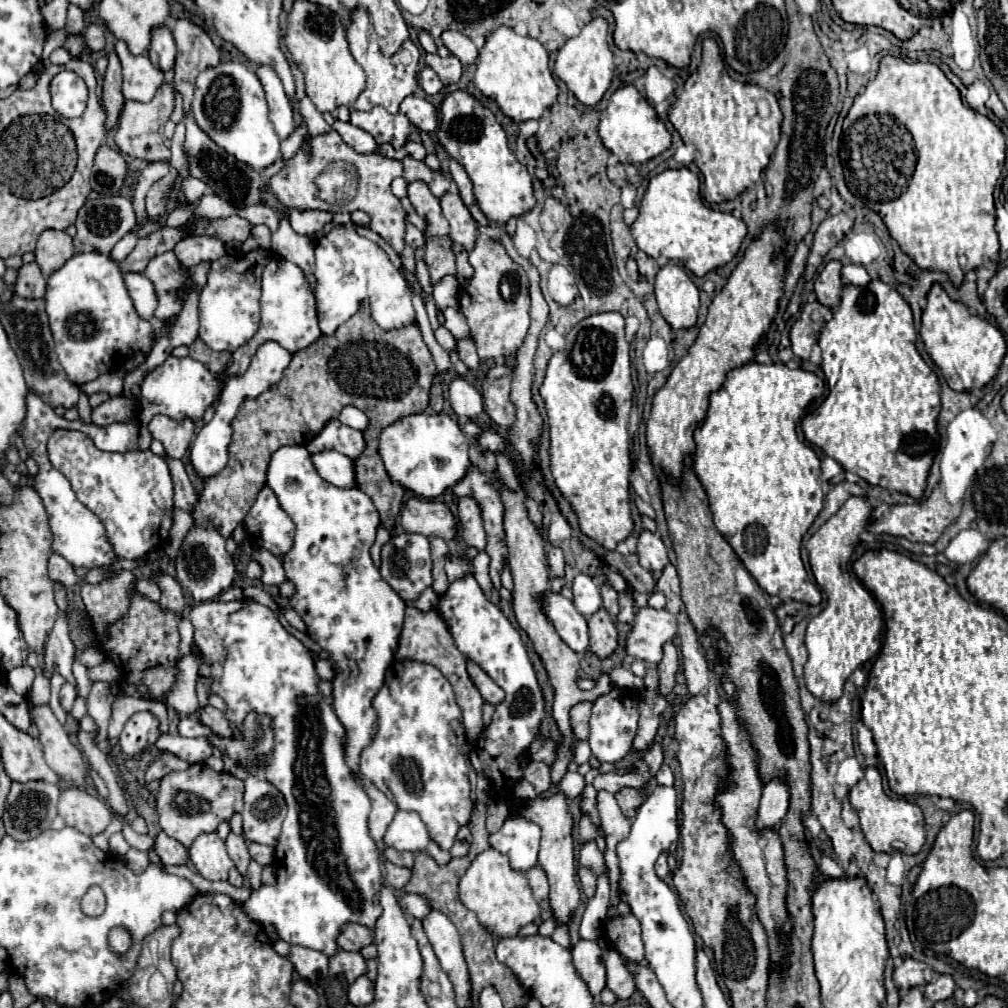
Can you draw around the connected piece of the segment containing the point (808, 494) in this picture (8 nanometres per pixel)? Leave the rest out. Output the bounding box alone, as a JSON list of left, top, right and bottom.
[694,363,824,605]

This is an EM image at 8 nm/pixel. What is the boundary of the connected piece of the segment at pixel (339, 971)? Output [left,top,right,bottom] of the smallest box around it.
[330,949,366,983]

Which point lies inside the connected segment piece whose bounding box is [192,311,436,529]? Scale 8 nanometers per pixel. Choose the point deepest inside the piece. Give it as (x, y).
(357, 365)

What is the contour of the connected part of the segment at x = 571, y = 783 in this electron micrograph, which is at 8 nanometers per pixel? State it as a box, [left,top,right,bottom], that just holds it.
[542,771,584,799]

